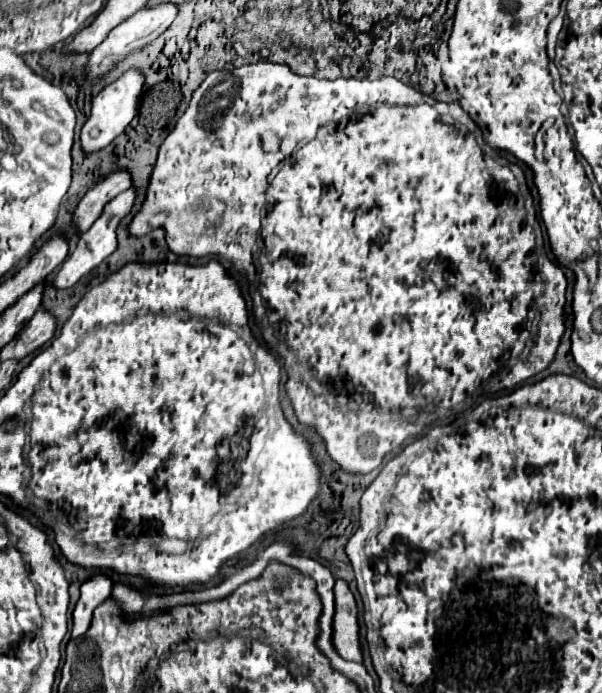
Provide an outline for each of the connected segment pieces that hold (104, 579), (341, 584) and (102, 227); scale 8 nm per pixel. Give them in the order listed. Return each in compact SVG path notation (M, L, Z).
M96 574L82 584L82 596L74 608L74 624L72 624L72 638L82 636L92 620L92 612L98 604L102 604L112 592L112 580L104 574Z
M336 580L334 586L336 614L334 614L334 646L344 660L362 662L360 628L358 628L358 606L346 580Z
M130 188L130 190L124 190L122 194L118 194L114 200L110 200L110 202L104 206L102 216L92 224L90 230L86 230L86 232L80 236L76 250L74 250L74 252L70 254L70 258L66 258L66 262L62 264L58 276L54 278L54 286L56 286L56 288L70 288L70 286L74 286L82 276L86 276L90 270L94 270L98 264L102 264L102 262L116 250L116 230L118 230L122 218L126 218L126 216L132 212L134 202L136 202L136 188Z

